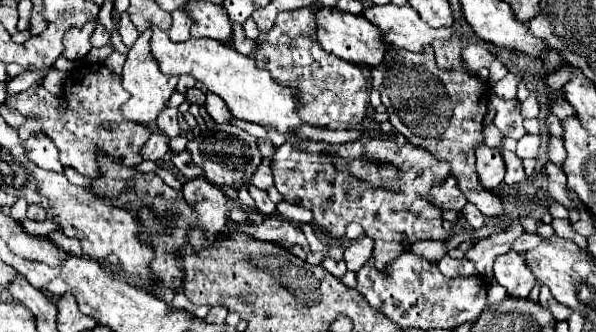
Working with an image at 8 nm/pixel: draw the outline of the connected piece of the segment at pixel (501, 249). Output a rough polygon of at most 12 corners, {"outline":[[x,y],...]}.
{"outline":[[521,223],[505,233],[473,243],[465,257],[491,279],[493,261],[507,253],[523,233]]}

